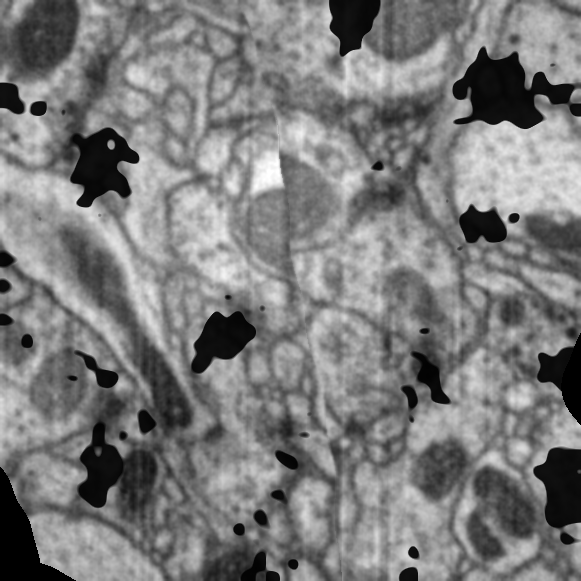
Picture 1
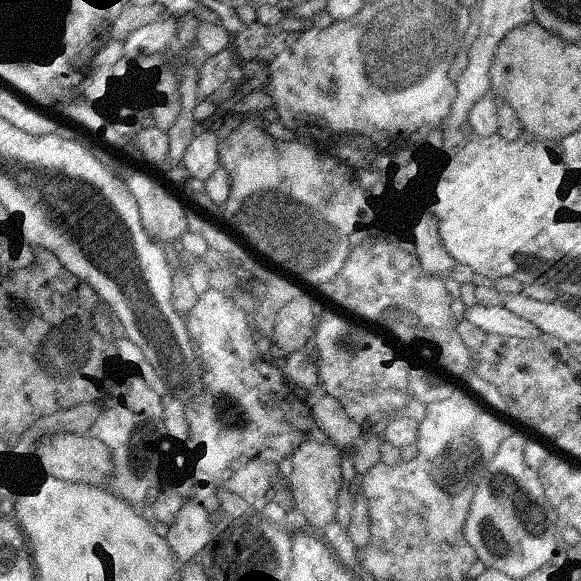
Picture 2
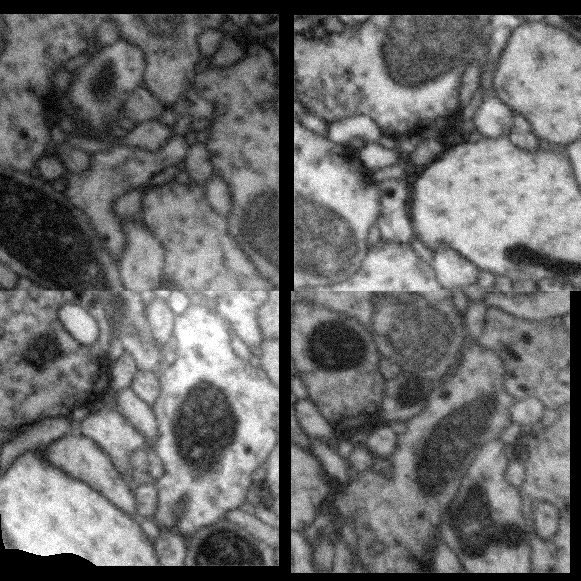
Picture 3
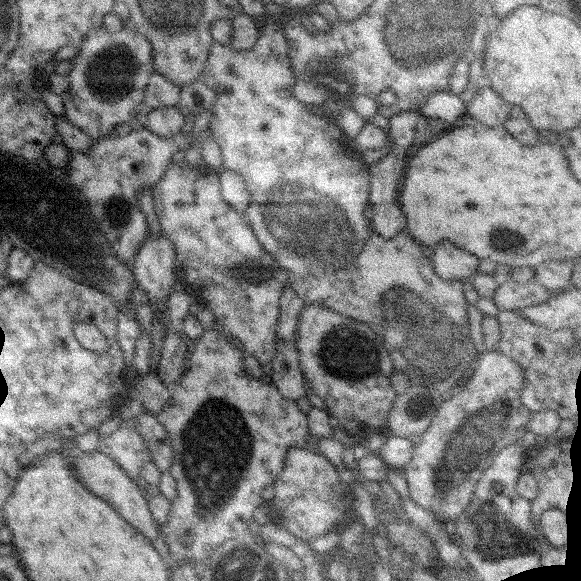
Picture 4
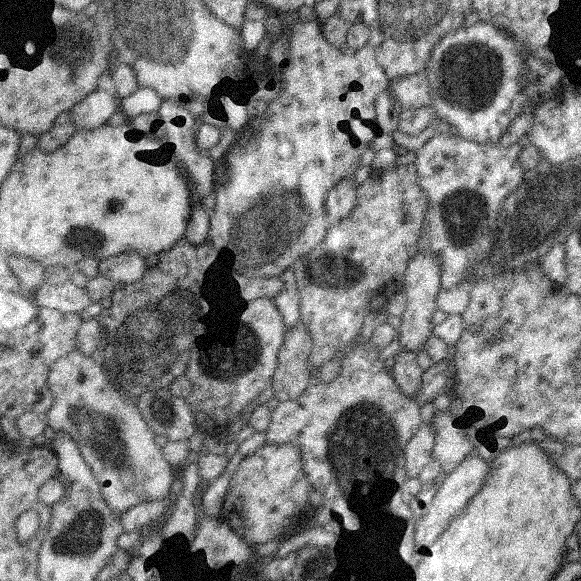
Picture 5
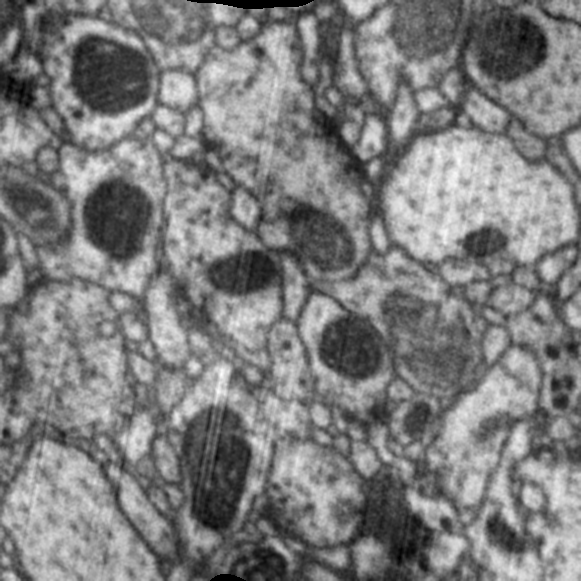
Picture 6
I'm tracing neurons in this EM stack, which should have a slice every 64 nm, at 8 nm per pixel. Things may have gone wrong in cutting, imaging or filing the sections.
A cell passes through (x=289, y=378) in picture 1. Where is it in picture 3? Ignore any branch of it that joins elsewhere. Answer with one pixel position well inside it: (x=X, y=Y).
(x=273, y=318)

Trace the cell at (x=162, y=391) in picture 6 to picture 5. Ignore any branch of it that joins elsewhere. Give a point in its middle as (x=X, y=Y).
(x=407, y=375)

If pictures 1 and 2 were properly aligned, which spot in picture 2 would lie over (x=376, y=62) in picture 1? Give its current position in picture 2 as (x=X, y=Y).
(x=370, y=95)

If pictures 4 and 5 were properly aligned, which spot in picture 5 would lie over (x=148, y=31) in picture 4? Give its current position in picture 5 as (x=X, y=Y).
(x=432, y=31)

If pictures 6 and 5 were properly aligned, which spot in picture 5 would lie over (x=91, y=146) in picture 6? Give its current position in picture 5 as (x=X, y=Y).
(x=489, y=146)

